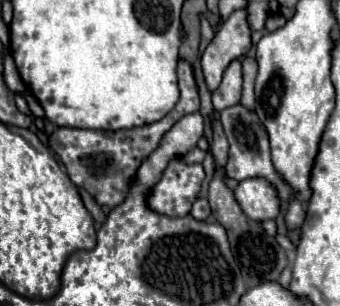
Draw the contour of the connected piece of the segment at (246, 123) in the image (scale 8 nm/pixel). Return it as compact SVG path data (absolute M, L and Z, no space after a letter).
M242 104L238 106L232 106L232 108L226 108L220 112L220 122L222 122L222 128L226 132L226 138L230 142L230 156L228 156L228 164L226 164L226 174L234 178L240 176L240 180L246 180L246 178L264 178L268 180L276 192L278 192L278 198L280 202L288 202L292 192L290 188L284 184L284 180L278 176L278 172L274 170L272 166L272 160L270 160L270 146L268 146L268 134L266 134L266 128L260 124L258 116L250 110L246 110Z

